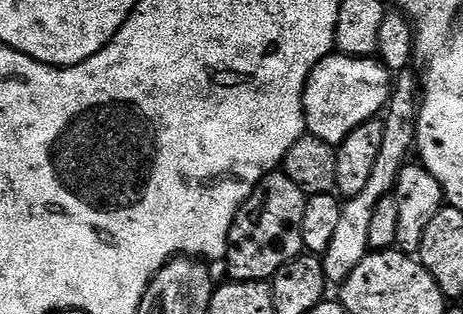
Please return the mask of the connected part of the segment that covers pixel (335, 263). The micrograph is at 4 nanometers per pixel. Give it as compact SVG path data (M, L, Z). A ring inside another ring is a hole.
M407 68L397 75L392 86L392 93L389 102L386 103L384 117L384 141L380 148L380 157L376 160L375 167L372 168L372 177L368 179L368 184L359 192L357 196L345 199L342 202L340 221L336 227L336 233L332 239L332 244L328 244L328 252L321 255L322 267L327 283L341 284L356 272L356 264L364 260L366 255L371 253L371 246L368 240L368 231L371 228L372 212L376 209L376 204L384 199L386 195L393 195L394 186L398 183L398 177L403 166L407 165L406 153L415 149L418 141L418 103L420 101L420 82L415 71Z

